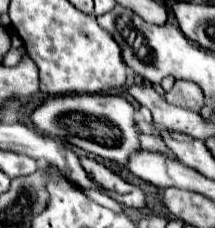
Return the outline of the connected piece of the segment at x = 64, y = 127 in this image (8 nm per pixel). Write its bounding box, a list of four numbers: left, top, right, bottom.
[30,94,138,164]

